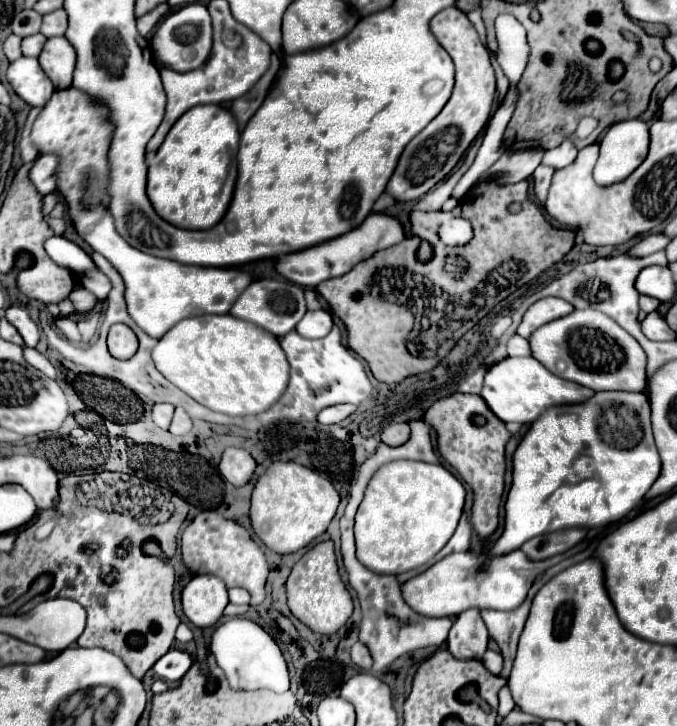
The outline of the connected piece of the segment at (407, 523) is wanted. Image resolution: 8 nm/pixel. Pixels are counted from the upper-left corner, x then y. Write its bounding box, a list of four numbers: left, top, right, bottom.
[355,461,465,575]

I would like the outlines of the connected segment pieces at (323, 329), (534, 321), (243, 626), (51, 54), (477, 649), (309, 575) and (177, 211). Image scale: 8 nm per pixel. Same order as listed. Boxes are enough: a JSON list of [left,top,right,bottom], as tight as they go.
[[297,309,333,337],[517,297,573,339],[209,617,289,693],[39,37,75,89],[447,609,489,659],[287,539,353,635],[147,105,239,229]]

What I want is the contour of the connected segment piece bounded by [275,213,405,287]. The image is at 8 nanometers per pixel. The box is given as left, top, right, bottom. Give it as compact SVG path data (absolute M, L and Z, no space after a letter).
M371 213L361 225L359 229L351 229L349 233L335 237L333 241L325 241L321 245L309 247L309 249L301 249L297 253L289 253L289 255L281 255L277 257L275 269L279 275L283 275L285 279L303 285L303 287L315 287L321 281L333 279L333 277L341 277L347 271L351 271L359 261L369 259L373 253L387 249L399 241L403 241L403 227L397 219L389 217L389 215L381 215L381 213Z

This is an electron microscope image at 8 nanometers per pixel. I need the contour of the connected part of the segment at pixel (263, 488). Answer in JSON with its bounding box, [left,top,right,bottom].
[249,461,339,555]

